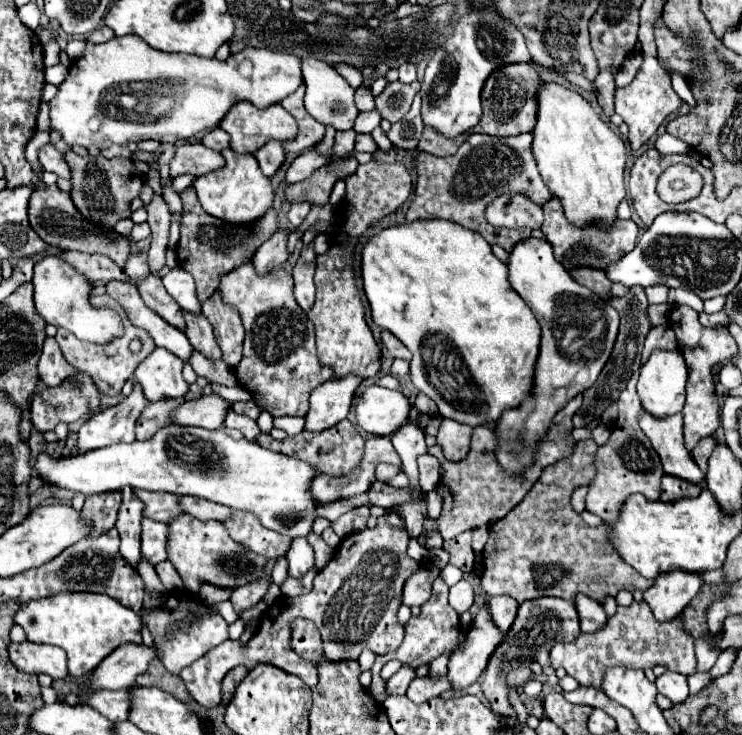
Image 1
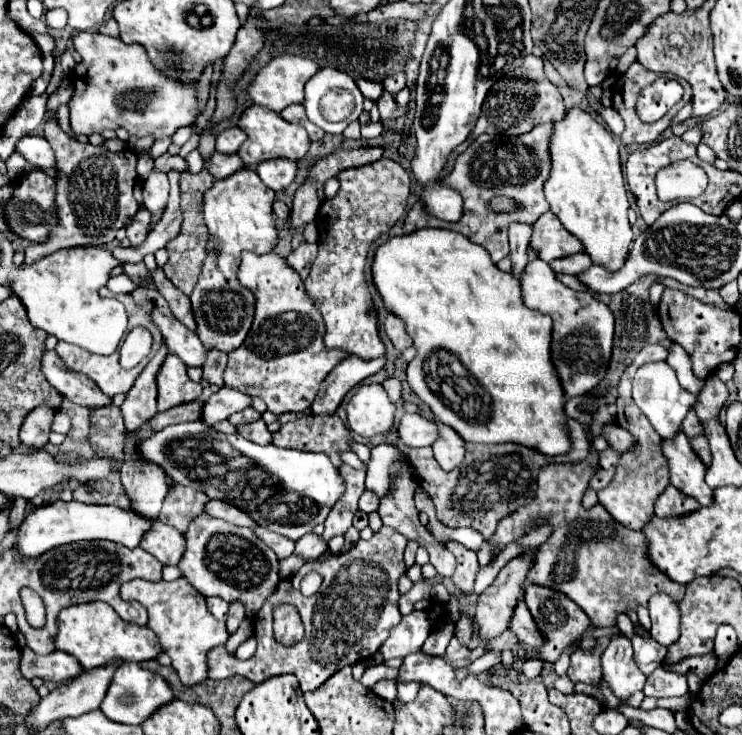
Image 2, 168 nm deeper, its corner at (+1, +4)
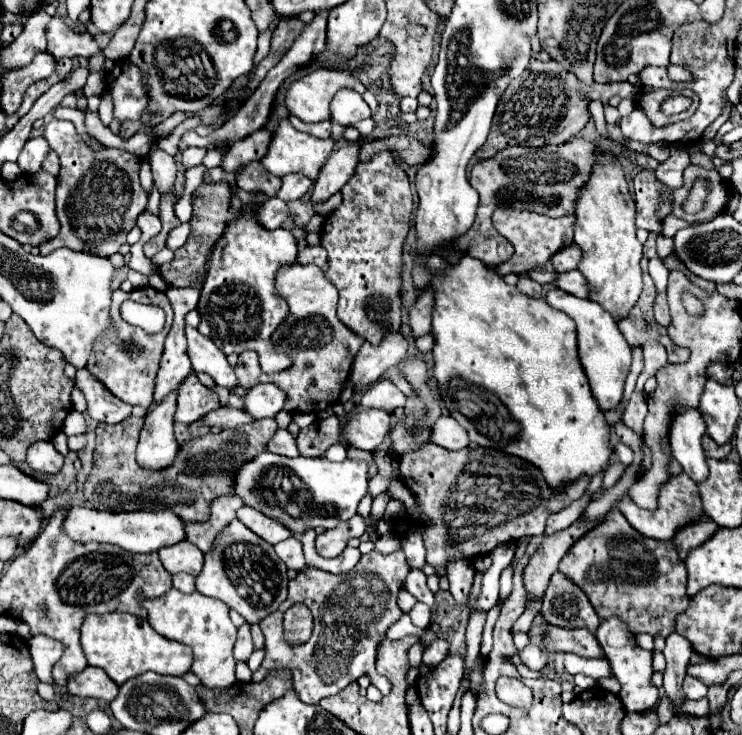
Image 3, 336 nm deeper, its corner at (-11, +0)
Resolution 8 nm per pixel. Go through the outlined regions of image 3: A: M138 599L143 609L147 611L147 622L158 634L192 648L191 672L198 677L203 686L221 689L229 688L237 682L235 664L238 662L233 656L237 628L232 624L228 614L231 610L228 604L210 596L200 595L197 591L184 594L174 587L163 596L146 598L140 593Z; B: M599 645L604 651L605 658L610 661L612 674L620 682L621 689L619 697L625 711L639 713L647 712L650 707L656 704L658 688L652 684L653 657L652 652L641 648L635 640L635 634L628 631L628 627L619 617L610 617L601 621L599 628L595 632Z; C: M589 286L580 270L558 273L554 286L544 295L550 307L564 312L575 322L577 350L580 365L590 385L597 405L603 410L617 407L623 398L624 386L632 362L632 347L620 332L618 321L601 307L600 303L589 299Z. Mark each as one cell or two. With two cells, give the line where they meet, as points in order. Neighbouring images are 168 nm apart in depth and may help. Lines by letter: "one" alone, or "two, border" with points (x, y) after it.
A: one
B: one
C: two, border (554, 286), (571, 293), (588, 299)

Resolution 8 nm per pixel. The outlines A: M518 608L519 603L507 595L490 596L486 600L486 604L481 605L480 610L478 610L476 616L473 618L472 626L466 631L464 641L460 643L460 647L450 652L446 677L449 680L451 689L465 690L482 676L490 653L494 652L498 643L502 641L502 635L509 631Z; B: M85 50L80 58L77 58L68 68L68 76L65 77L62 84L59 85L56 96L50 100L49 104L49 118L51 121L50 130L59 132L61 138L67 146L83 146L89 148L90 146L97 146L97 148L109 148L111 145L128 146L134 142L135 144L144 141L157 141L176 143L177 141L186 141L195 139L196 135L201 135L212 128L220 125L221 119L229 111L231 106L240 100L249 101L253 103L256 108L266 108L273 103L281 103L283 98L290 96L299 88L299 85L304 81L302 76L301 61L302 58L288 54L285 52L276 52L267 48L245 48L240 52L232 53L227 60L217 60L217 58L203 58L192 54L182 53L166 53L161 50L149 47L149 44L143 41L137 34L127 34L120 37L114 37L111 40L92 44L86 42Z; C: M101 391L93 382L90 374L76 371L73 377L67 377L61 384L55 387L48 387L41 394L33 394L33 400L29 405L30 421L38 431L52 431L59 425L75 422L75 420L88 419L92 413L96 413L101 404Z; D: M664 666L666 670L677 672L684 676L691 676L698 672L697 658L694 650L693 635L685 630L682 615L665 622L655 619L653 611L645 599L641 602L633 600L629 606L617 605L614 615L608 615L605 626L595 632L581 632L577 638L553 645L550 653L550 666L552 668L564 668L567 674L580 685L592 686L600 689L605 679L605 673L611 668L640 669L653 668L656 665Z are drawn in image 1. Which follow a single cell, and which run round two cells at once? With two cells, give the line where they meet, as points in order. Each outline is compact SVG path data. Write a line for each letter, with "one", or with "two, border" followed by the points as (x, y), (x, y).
A: two, border (485, 604), (490, 620), (503, 633)
B: one
C: one
D: one

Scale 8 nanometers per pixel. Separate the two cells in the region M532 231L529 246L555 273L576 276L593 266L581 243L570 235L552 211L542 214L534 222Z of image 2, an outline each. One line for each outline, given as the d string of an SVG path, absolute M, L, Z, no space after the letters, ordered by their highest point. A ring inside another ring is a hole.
M552 211L542 214L534 222L532 231L529 246L534 250L536 256L546 263L584 250L578 239L570 235L570 232L562 226Z
M582 251L565 258L557 258L557 260L549 262L549 266L555 273L576 276L576 273L584 272L584 269L590 268L593 264L588 255Z

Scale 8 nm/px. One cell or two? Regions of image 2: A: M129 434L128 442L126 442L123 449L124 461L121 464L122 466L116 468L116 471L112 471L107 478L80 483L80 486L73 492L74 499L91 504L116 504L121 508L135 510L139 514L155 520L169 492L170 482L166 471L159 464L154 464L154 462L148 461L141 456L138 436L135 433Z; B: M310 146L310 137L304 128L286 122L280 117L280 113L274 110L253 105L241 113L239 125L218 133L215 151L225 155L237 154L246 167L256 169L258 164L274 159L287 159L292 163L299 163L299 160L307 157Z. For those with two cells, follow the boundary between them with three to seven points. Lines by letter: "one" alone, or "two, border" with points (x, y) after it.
A: two, border (120, 468), (118, 472), (120, 480), (131, 508)
B: two, border (238, 126), (243, 129), (246, 139), (237, 149), (237, 153)

